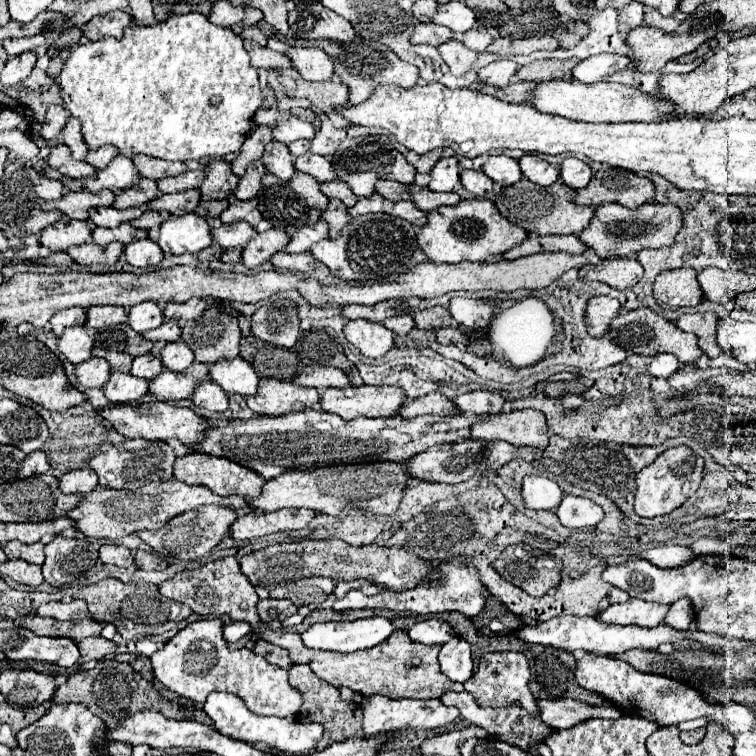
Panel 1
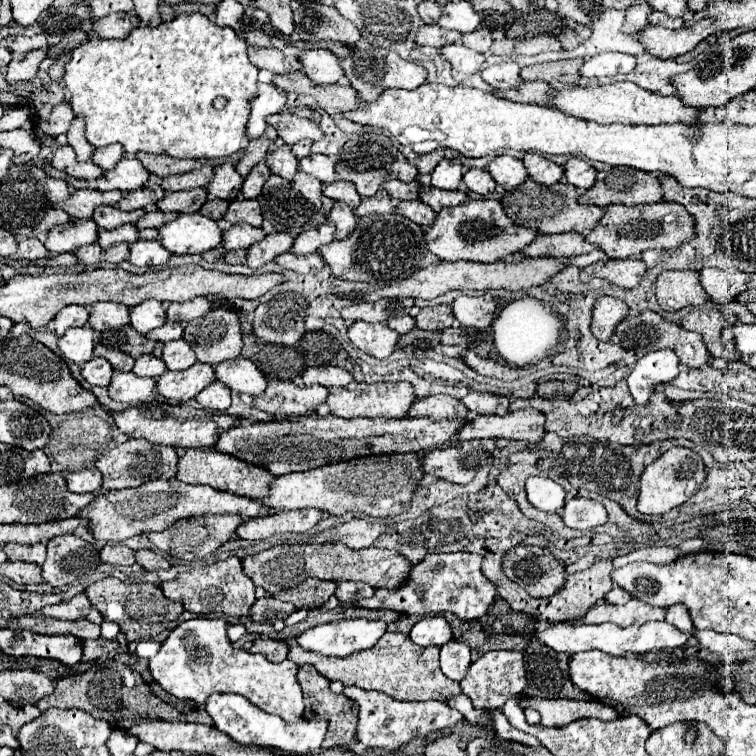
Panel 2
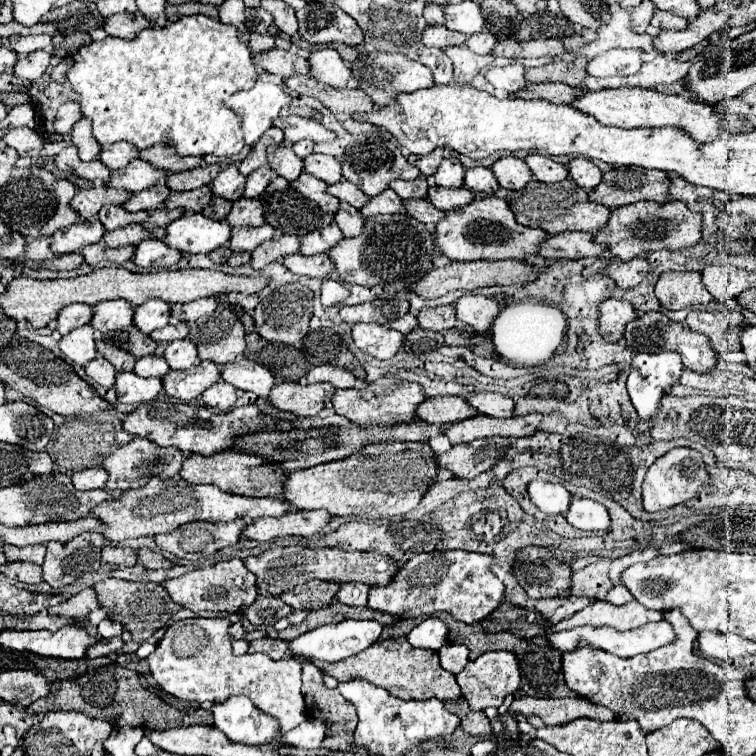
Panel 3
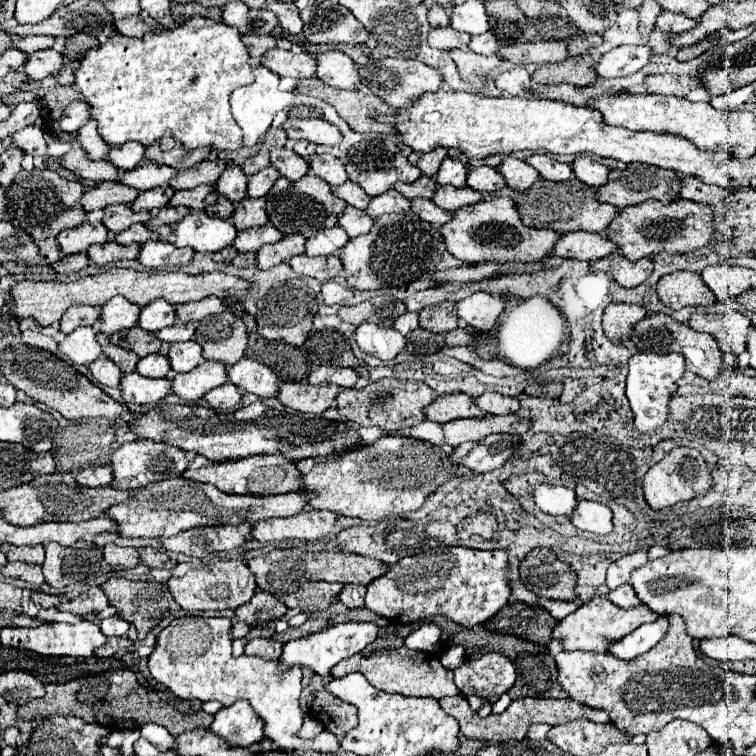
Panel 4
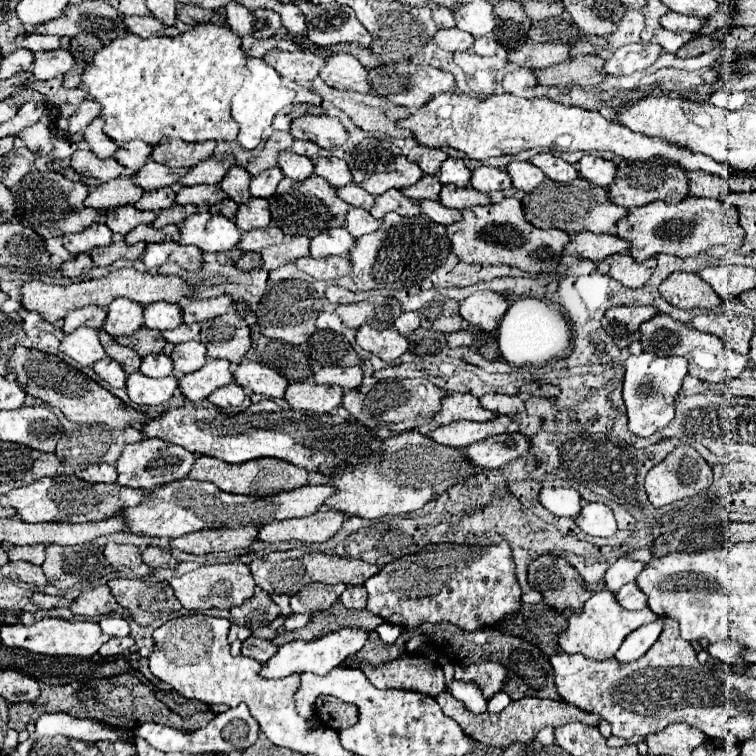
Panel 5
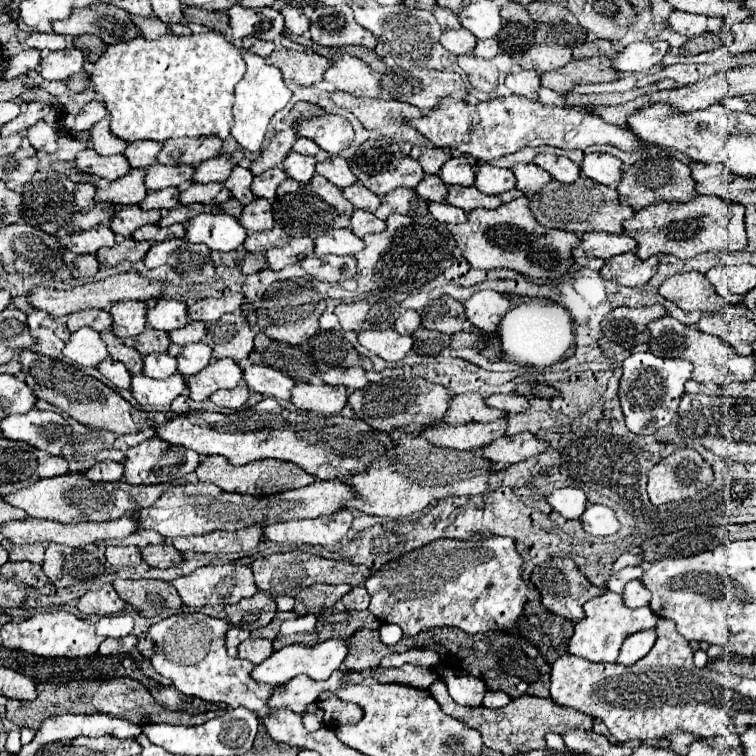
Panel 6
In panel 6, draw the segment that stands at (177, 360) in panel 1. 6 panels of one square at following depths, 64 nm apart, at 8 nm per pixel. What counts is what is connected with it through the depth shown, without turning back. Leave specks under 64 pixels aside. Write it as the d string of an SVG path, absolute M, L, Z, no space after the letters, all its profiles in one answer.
M204 342L186 344L186 346L182 346L180 354L176 356L178 372L184 376L198 374L202 368L208 366L210 358L212 358L212 350L208 348L208 344L204 344Z

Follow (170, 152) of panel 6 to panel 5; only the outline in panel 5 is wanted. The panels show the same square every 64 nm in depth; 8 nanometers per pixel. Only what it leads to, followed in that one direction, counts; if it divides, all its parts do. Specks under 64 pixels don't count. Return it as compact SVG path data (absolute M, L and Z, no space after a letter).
M172 140L168 144L156 144L152 150L152 160L164 166L192 168L200 160L210 158L214 148L216 148L216 142L212 140L202 142L202 144L186 144L182 140Z

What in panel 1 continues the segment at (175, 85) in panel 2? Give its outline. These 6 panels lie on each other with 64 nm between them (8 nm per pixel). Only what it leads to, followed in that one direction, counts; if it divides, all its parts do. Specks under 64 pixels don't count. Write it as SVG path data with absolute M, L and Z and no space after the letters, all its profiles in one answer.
M196 12L172 14L154 26L128 26L120 40L102 38L80 44L72 50L56 82L60 84L62 106L82 124L84 142L92 148L112 144L128 158L146 154L188 162L230 156L242 148L252 126L252 116L262 104L258 72L248 62L242 38L230 28L214 26L206 16Z

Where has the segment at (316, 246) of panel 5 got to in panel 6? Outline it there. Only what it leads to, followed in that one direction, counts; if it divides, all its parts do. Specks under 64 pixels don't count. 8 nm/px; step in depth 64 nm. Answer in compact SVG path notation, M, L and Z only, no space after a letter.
M348 228L346 230L332 230L326 232L324 236L314 240L314 254L324 258L328 254L338 254L338 256L352 256L364 248L364 242L354 236Z

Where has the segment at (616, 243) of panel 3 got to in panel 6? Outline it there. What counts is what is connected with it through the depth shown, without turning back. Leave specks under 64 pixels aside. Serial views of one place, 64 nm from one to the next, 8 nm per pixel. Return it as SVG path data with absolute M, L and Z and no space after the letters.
M696 196L690 202L660 202L638 210L622 224L624 234L636 240L636 256L646 260L654 254L672 254L678 258L694 258L708 250L744 250L744 208L742 204L728 204L718 196Z

